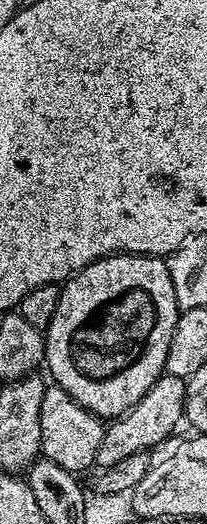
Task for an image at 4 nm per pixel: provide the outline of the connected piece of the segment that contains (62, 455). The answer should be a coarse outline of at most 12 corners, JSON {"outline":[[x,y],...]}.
{"outline":[[63,388],[40,404],[41,455],[95,467],[103,421]]}

